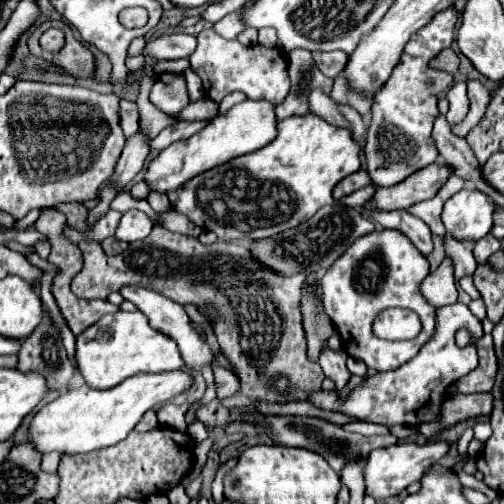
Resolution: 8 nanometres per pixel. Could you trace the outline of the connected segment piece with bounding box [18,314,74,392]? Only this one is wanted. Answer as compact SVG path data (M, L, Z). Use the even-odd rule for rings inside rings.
M46 314L34 334L24 340L18 354L18 370L24 374L36 372L44 376L50 392L64 390L74 376L74 366L66 354L66 348Z

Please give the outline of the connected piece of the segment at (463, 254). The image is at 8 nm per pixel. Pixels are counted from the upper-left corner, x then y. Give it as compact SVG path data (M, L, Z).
M444 236L444 248L446 248L446 256L452 260L456 280L460 280L466 274L474 274L476 260L472 256L472 246L470 244L458 242L452 236Z

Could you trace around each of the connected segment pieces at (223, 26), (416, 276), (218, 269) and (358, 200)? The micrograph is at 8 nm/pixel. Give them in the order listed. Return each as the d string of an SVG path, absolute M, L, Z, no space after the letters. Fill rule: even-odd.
M248 1L242 8L226 15L222 20L213 25L215 32L226 39L235 39L245 30L244 24L240 20L242 10L252 5L253 1Z
M390 228L374 230L360 236L324 274L320 280L324 312L334 322L348 356L362 360L368 368L384 372L412 360L420 346L432 336L436 310L426 306L418 284L428 276L428 260L412 246L412 242ZM388 306L414 310L422 322L422 332L414 340L382 340L372 332L374 318Z
M154 226L150 236L138 242L132 242L130 248L118 256L106 256L100 242L80 242L78 246L84 254L84 266L82 270L72 278L72 292L86 300L106 298L110 292L120 290L122 286L142 286L148 290L154 290L182 306L190 304L198 310L210 308L212 310L212 330L218 338L218 344L224 352L224 356L236 366L236 374L242 382L242 392L232 398L224 398L226 408L246 408L252 406L254 400L268 400L268 402L280 402L278 396L264 392L264 382L270 374L286 374L294 382L298 390L320 390L320 384L324 380L324 372L320 370L318 362L312 362L306 356L306 334L302 326L302 312L300 312L300 300L302 300L302 282L304 274L292 274L284 276L268 266L262 266L252 252L236 242L224 242L216 240L214 244L202 244L198 238L182 236L176 232L170 232L164 226Z
M371 184L370 186L357 190L356 192L343 197L340 200L340 203L348 207L358 208L364 205L365 202L368 201L370 198L372 198L374 192L375 192L375 188Z

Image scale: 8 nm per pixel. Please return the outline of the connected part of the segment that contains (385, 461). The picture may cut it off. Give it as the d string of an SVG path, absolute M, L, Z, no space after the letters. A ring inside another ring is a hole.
M428 442L424 446L418 446L418 444L396 444L396 446L390 446L390 448L372 450L372 454L368 456L368 462L364 466L366 494L372 496L376 502L378 500L386 500L390 496L396 496L408 484L420 480L424 470L428 466L432 466L436 460L440 460L446 452L448 452L448 444L446 442Z

